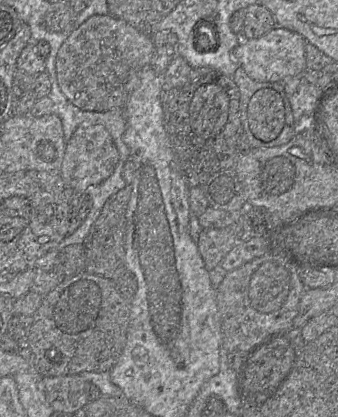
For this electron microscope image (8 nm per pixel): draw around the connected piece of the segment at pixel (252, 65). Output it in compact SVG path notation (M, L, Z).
M276 25L259 38L242 40L233 50L233 58L257 82L283 82L307 70L305 43L298 33Z

